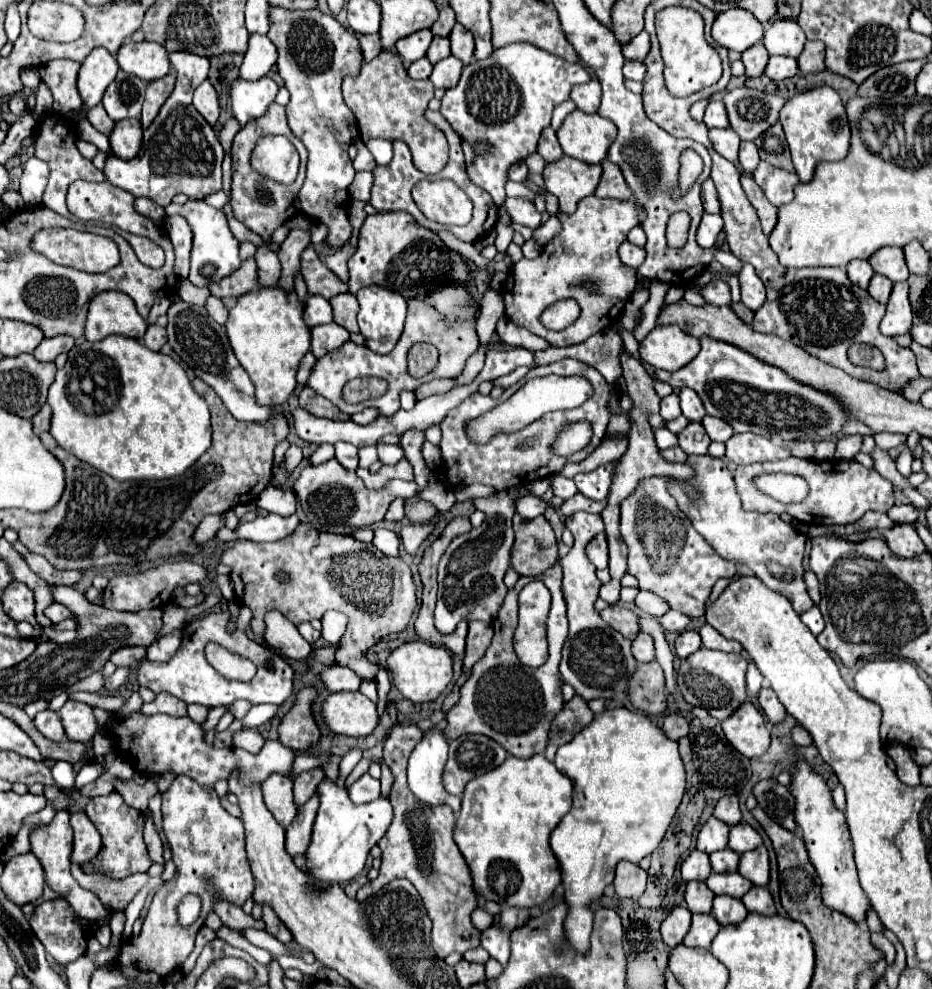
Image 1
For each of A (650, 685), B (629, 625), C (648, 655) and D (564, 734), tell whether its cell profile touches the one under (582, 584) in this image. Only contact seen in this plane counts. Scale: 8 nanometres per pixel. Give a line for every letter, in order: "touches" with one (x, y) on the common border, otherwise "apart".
A: touches (628, 678)
B: touches (613, 629)
C: touches (632, 654)
D: touches (581, 697)

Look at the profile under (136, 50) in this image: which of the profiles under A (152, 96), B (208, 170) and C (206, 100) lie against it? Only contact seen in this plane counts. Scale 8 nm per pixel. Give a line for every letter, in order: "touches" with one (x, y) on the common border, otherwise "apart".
A: touches (160, 77)
B: touches (169, 60)
C: apart

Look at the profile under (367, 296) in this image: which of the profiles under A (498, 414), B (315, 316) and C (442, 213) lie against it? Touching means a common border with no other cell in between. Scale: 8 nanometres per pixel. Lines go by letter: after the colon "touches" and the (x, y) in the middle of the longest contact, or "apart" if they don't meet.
A: apart
B: apart
C: apart

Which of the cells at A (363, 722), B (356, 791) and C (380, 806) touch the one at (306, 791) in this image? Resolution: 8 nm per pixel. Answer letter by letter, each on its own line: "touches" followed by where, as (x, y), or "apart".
A: apart
B: apart
C: touches (318, 784)

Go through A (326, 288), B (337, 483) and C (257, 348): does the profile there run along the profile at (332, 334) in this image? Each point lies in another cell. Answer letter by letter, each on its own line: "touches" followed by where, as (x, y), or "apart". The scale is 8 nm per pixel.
A: apart
B: apart
C: touches (310, 338)

